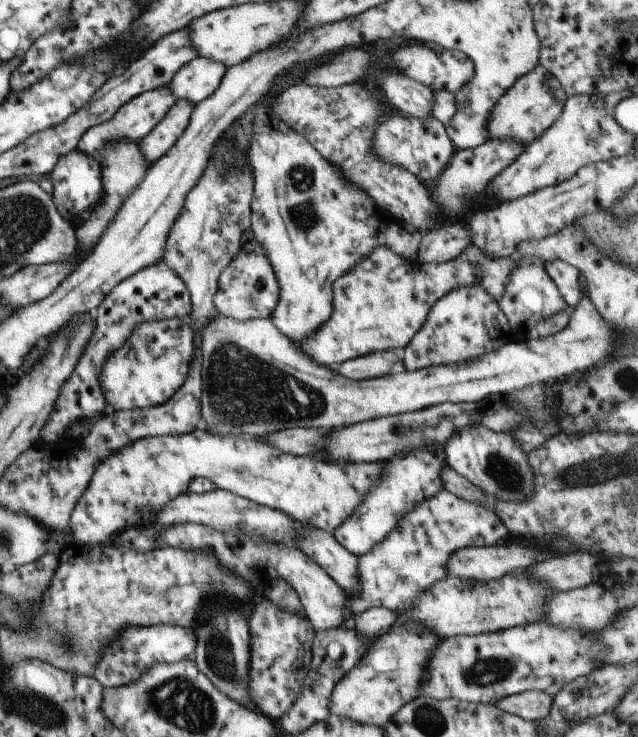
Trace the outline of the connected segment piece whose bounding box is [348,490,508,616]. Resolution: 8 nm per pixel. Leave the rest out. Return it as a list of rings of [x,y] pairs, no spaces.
[[[445,490],[439,491],[404,514],[399,526],[389,536],[372,546],[368,553],[358,556],[360,590],[355,595],[348,595],[352,616],[371,607],[383,607],[397,615],[407,613],[424,590],[449,577],[446,562],[456,550],[495,545],[507,534],[505,525],[489,509]]]

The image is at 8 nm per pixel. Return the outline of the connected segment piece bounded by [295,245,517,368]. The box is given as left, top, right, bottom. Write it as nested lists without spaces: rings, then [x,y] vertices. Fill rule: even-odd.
[[[385,245],[376,246],[369,251],[369,254],[359,259],[345,274],[333,281],[331,285],[332,311],[327,322],[324,322],[314,335],[295,344],[315,362],[332,368],[336,368],[346,360],[375,351],[405,348],[418,333],[418,330],[422,328],[427,313],[430,312],[435,301],[457,287],[470,287],[477,280],[478,275],[481,275],[481,288],[497,303],[504,293],[504,286],[511,271],[515,270],[516,262],[517,258],[512,256],[492,259],[487,253],[484,253],[483,249],[475,245],[467,245],[451,260],[423,264],[416,258],[401,258]]]

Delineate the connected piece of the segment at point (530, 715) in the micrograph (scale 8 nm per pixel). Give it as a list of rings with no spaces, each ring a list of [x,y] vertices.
[[[531,689],[500,698],[494,705],[504,713],[523,720],[537,721],[550,714],[552,700],[553,697],[546,692]]]

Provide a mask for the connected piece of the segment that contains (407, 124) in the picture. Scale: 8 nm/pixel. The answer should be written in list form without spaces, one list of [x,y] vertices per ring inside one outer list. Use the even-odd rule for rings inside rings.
[[[397,114],[382,118],[374,128],[370,146],[370,152],[377,160],[409,171],[424,184],[438,178],[454,151],[454,145],[446,136],[444,126],[435,117],[418,119]]]

